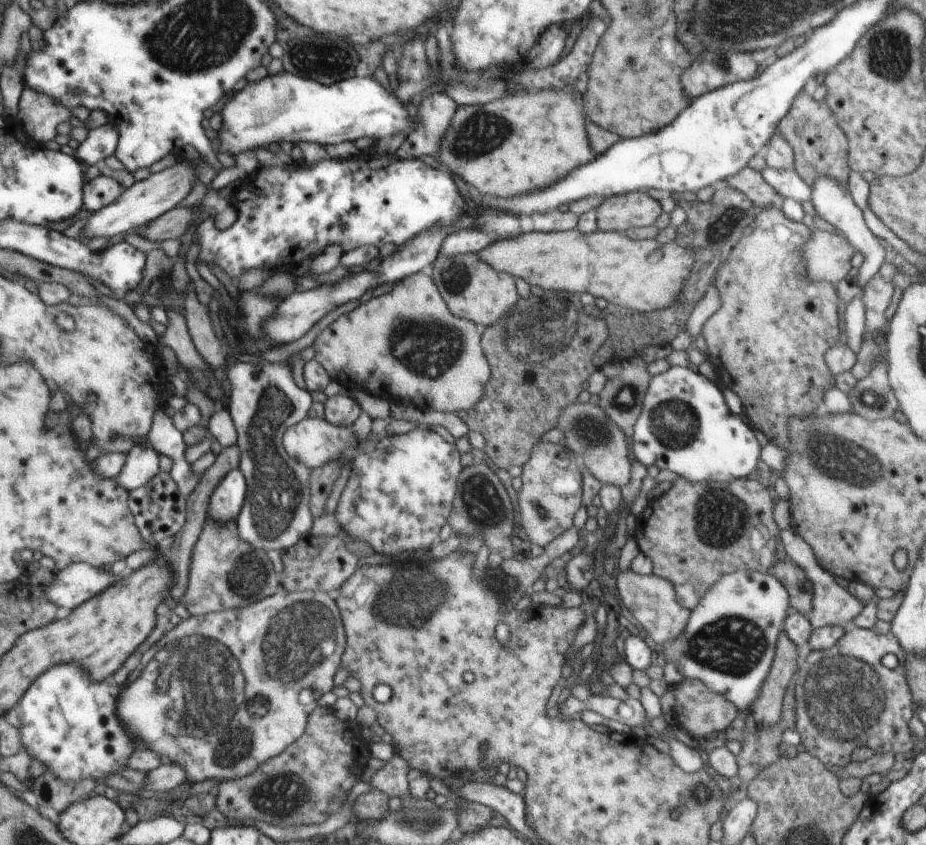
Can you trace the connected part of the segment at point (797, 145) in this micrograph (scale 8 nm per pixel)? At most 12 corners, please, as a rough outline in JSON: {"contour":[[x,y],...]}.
{"contour":[[805,91],[777,132],[798,176],[848,185],[848,140]]}

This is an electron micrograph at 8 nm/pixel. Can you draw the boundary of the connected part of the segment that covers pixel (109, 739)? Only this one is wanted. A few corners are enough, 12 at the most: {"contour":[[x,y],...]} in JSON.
{"contour":[[80,662],[42,672],[15,707],[31,760],[106,784],[139,747],[121,687]]}

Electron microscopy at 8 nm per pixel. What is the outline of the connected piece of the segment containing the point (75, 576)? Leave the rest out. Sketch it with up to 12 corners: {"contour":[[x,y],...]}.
{"contour":[[86,562],[56,572],[44,594],[76,609],[117,582]]}

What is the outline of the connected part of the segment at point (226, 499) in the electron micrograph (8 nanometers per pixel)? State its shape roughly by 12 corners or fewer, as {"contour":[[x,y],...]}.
{"contour":[[230,470],[214,488],[207,516],[218,526],[234,522],[248,486]]}

